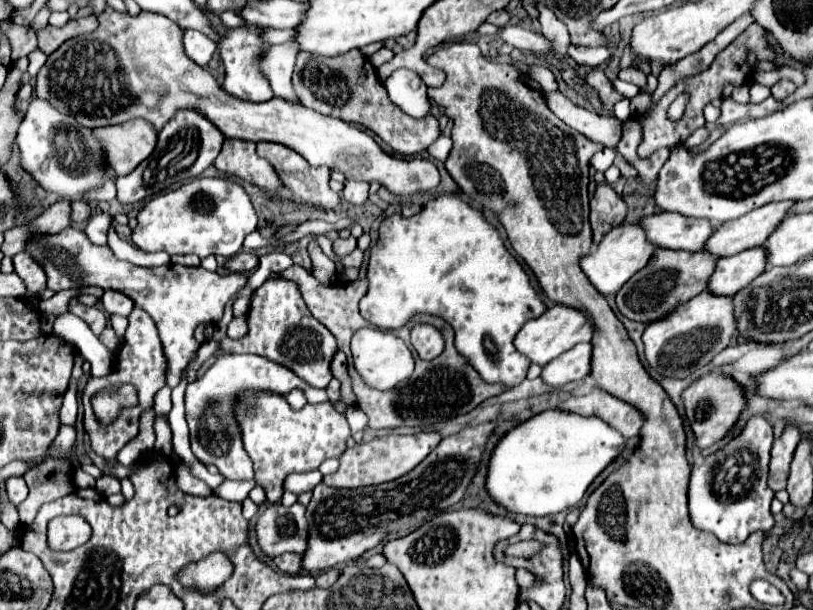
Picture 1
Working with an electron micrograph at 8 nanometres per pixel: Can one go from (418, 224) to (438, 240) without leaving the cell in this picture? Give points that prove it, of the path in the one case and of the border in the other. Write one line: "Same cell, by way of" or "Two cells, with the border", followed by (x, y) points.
Same cell, by way of (433, 228)

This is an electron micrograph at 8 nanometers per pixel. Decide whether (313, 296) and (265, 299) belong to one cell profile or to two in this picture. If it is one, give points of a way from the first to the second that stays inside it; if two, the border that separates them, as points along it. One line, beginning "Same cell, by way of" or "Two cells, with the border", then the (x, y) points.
Two cells, with the border (277, 279), (296, 283), (310, 313), (323, 325), (326, 325), (335, 336), (338, 349)

